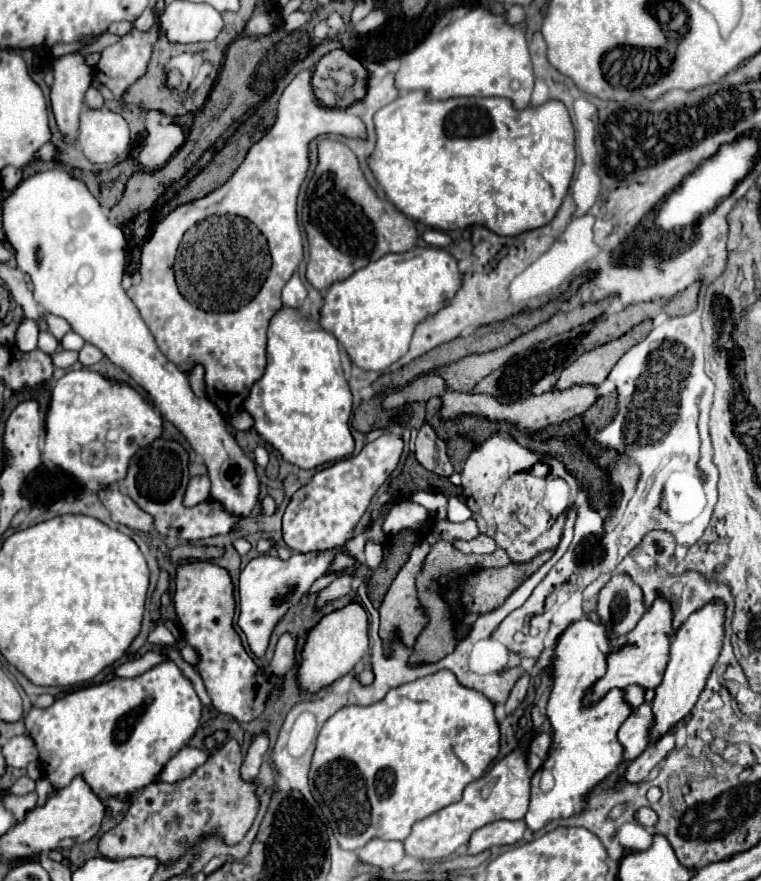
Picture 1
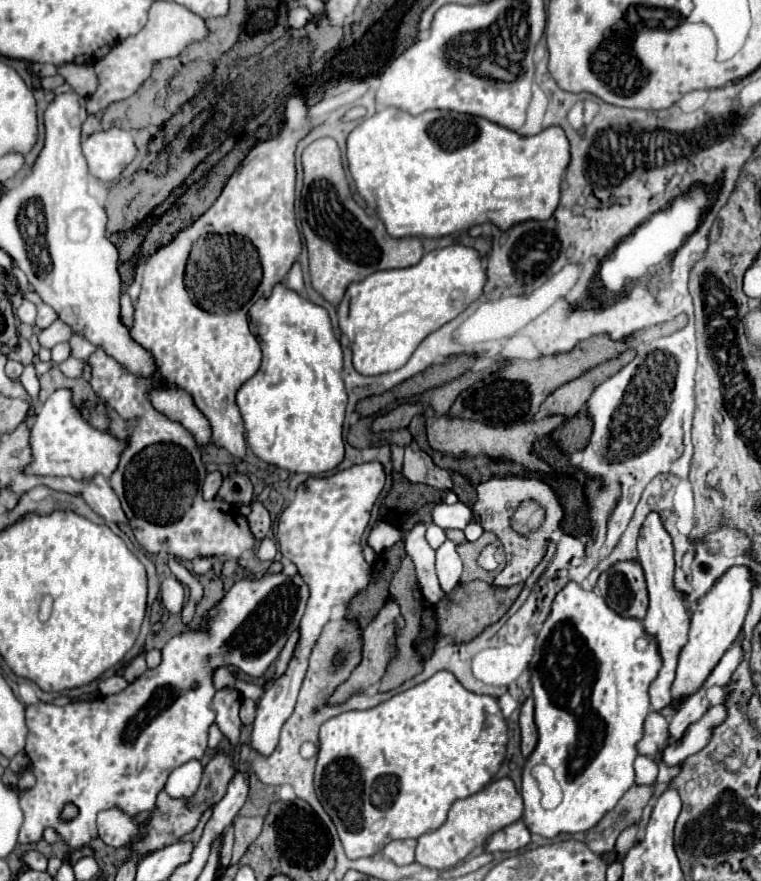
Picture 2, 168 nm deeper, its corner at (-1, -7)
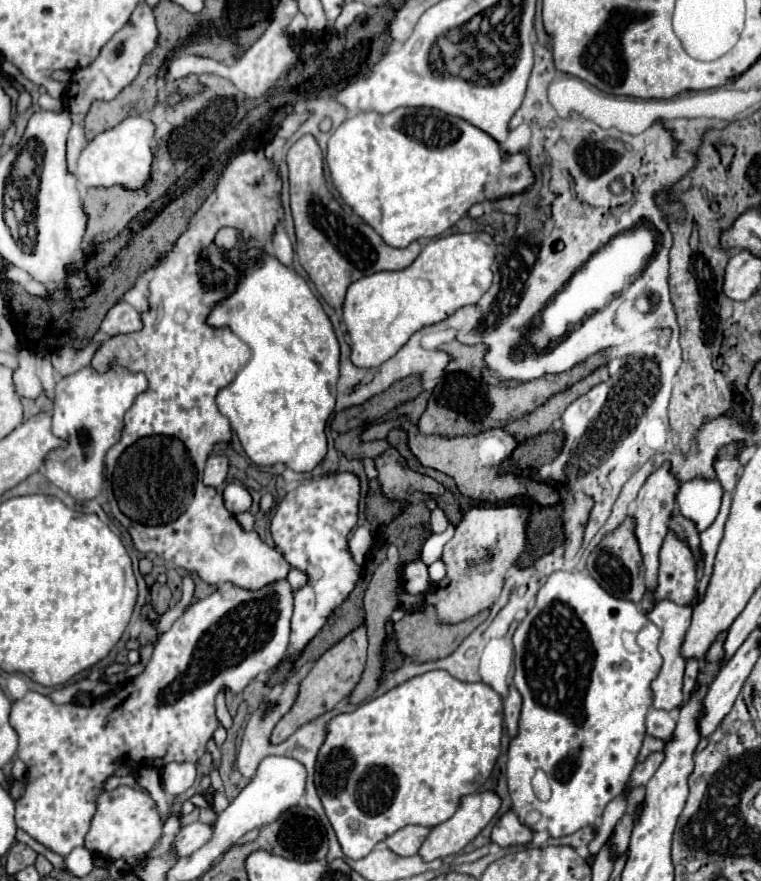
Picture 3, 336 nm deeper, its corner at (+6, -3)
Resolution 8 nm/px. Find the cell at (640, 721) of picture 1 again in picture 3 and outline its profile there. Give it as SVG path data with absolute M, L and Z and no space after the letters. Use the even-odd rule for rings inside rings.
M650 709L648 711L648 715L646 715L648 735L666 741L666 739L672 737L674 727L676 727L676 721L674 721L674 715L672 713L660 711L660 709Z

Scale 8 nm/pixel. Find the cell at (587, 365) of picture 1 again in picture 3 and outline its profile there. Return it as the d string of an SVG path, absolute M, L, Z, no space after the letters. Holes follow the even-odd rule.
M600 367L596 369L592 375L584 377L582 381L574 383L570 389L566 389L564 393L558 393L554 397L550 397L544 405L540 405L534 413L518 419L518 421L512 421L504 427L504 431L508 431L510 435L514 435L514 439L518 443L530 439L530 437L536 437L544 431L548 431L560 417L562 413L566 411L566 407L576 401L580 395L588 393L596 383L602 383L608 379L608 369L606 367Z

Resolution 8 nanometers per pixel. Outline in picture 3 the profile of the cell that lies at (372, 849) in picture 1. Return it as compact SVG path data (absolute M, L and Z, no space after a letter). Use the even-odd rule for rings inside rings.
M406 825L400 831L396 831L394 835L390 835L386 839L386 845L398 853L398 855L416 855L418 849L422 847L424 839L428 837L430 827L422 827L422 825Z

